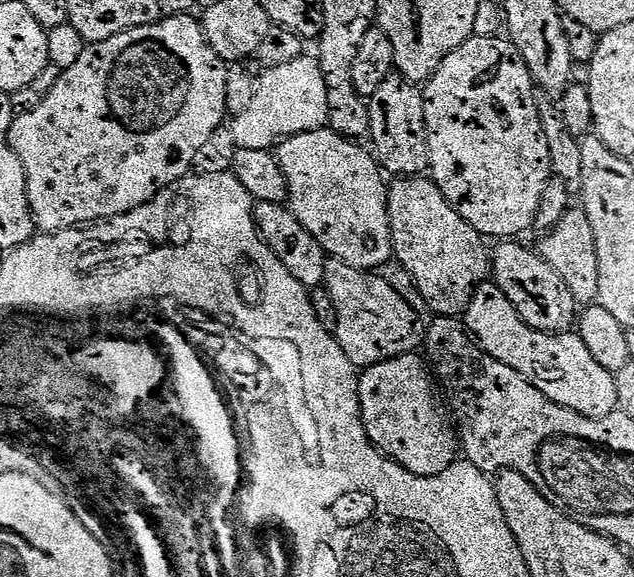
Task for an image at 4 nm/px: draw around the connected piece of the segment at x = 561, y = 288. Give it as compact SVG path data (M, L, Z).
M503 240L494 247L489 258L489 270L495 285L505 292L509 304L521 316L529 328L546 334L562 334L570 331L577 322L577 303L569 284L561 280L555 269L540 258L534 249L526 250L519 240Z

